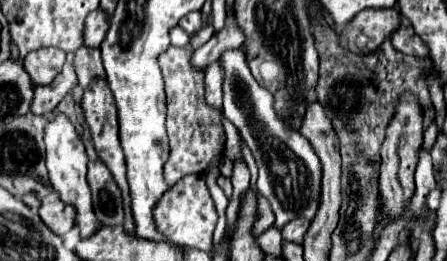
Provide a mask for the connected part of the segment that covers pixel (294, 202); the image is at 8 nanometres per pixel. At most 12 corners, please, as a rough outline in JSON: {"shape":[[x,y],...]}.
{"shape":[[224,50],[224,116],[282,228],[314,218],[320,160],[280,122],[244,50]]}

